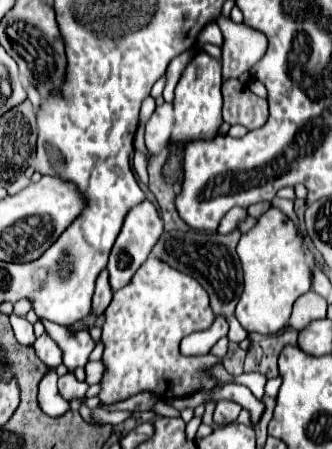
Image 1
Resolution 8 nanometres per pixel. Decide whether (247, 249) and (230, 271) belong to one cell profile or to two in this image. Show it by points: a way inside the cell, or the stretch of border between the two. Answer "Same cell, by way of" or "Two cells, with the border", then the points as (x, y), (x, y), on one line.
Two cells, with the border (243, 234), (238, 241), (236, 251), (244, 272), (244, 290), (240, 300), (237, 302), (235, 316), (242, 324), (242, 327), (249, 333)

